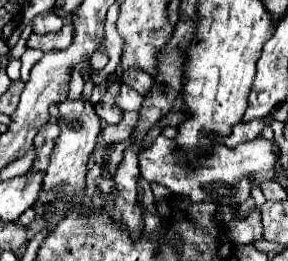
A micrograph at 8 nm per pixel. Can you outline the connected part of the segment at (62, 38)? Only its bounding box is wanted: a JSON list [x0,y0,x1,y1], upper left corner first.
[27,23,73,53]

